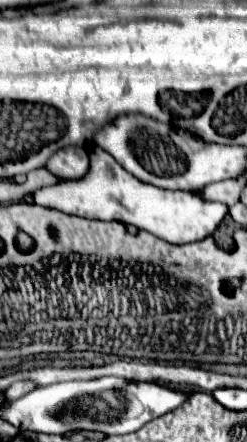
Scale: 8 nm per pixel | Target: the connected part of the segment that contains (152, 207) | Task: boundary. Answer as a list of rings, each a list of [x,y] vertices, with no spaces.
[[[91,147],[89,153],[91,153],[91,169],[81,181],[60,181],[61,183],[43,187],[33,193],[33,203],[64,212],[64,209],[69,209],[69,201],[73,195],[77,217],[135,225],[137,229],[149,231],[175,245],[193,243],[211,235],[219,227],[223,217],[229,213],[229,207],[225,203],[203,201],[191,191],[169,191],[139,181],[137,177],[127,173],[101,147]]]

